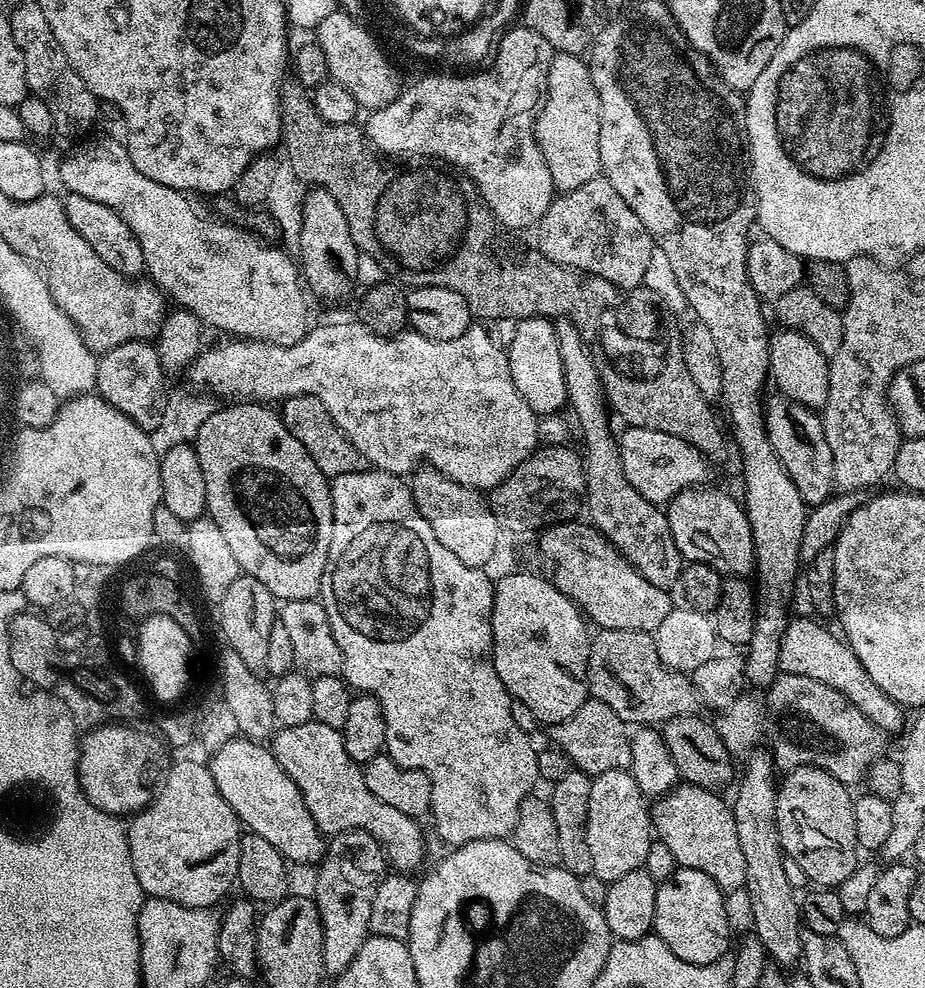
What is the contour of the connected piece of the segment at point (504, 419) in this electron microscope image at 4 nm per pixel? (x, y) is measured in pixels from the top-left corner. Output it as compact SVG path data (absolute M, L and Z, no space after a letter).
M353 322L353 324L320 324L317 328L316 325L309 327L307 334L294 346L278 346L277 344L267 344L261 340L228 338L225 339L225 344L220 344L217 348L210 349L209 352L208 349L201 351L200 355L187 365L186 376L188 372L189 382L196 387L193 389L204 394L215 394L217 397L247 398L252 402L273 402L272 400L283 402L292 396L313 396L318 398L318 402L322 402L322 406L326 406L330 418L334 418L334 422L346 434L348 441L367 458L373 469L396 474L401 471L399 469L400 460L402 463L408 464L411 460L424 459L420 461L427 462L442 474L446 474L452 480L457 480L462 486L477 490L490 490L501 484L525 458L537 451L538 416L522 398L522 394L518 394L518 386L514 386L510 376L507 351L501 345L499 348L495 338L484 328L487 327L470 327L466 330L466 334L462 334L462 338L431 340L411 330L405 330L399 336L379 336L371 332L369 328L365 328L363 324Z

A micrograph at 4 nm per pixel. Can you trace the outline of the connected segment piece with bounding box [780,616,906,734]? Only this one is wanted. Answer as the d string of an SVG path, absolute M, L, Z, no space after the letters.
M804 616L798 617L797 620L796 617L789 619L780 643L780 672L786 676L798 674L809 676L818 682L826 682L828 686L834 686L834 690L838 690L850 702L854 702L854 706L858 706L858 710L862 710L862 714L870 718L870 722L874 722L874 726L881 732L903 733L906 728L905 709L894 703L880 689L878 682L874 682L870 674L866 674L862 662L858 662L851 648L837 633L836 637L830 629L820 625L823 623L819 619L811 619L807 620Z

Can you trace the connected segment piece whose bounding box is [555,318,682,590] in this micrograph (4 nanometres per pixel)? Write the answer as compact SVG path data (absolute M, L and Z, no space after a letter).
M566 318L555 321L558 338L558 354L562 354L562 366L566 378L568 404L576 411L576 420L584 431L584 471L588 477L586 489L586 516L593 528L601 532L625 558L633 564L654 586L675 589L680 583L682 557L670 534L670 526L665 509L658 504L651 504L634 486L630 486L626 465L620 456L617 437L612 436L608 425L609 409L602 391L600 376L596 373L596 363L588 350L588 341L582 338L578 326Z

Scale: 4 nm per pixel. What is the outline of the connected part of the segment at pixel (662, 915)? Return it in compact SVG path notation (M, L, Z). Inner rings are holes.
M677 867L676 873L666 878L666 882L659 884L656 890L655 935L660 936L662 942L666 942L666 946L670 946L674 954L678 954L678 958L691 964L712 964L729 951L728 908L724 905L724 900L725 893L721 892L720 887L710 877L702 874L702 870Z

